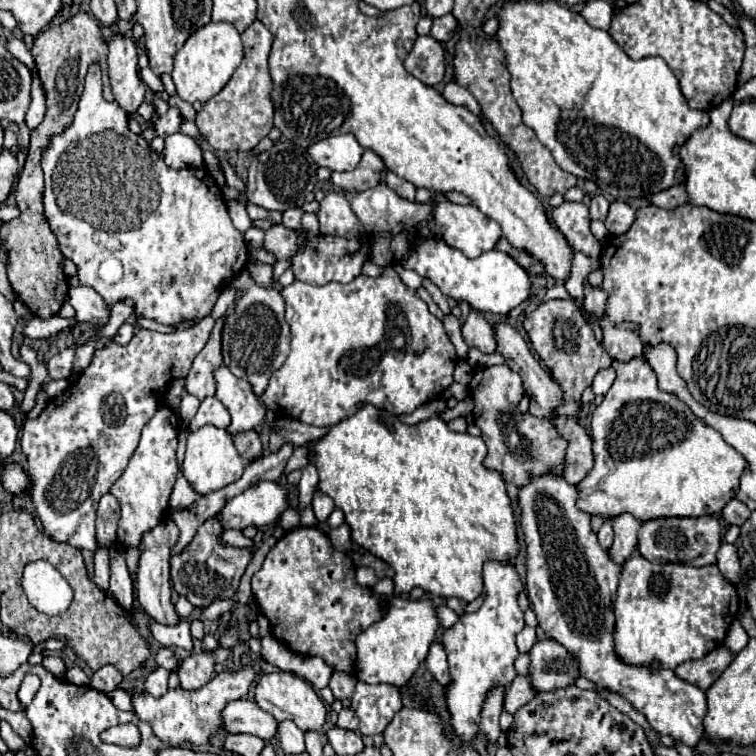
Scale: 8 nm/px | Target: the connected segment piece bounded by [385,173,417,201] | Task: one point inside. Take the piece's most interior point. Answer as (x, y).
(403, 188)

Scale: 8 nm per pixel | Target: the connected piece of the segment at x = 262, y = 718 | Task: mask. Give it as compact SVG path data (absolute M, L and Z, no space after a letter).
M249 699L229 703L223 709L223 719L227 733L251 733L265 741L271 741L277 733L275 717Z

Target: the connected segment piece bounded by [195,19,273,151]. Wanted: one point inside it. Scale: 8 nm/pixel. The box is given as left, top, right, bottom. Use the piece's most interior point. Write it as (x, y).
(241, 114)

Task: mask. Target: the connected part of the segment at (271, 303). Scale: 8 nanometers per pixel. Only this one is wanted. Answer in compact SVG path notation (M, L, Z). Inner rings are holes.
M247 271L239 273L233 281L233 287L241 293L231 313L225 317L223 327L223 363L231 369L233 375L245 379L251 383L251 389L257 397L263 395L269 377L273 371L277 371L287 355L289 355L289 341L291 331L285 321L285 303L277 289L265 289L259 287Z

